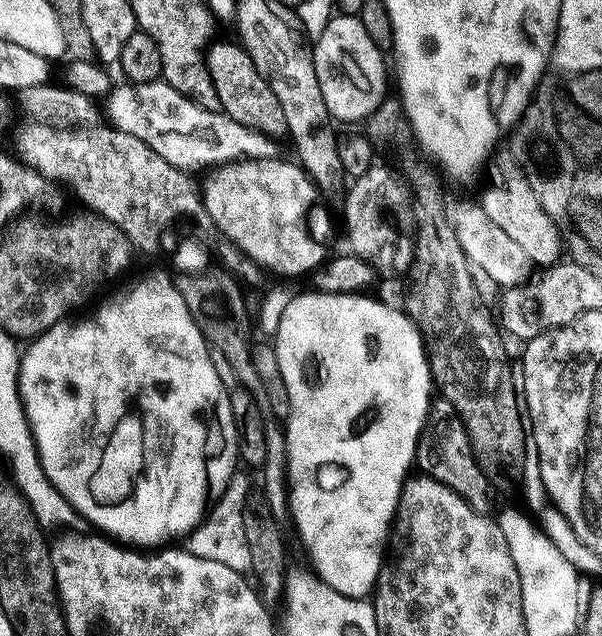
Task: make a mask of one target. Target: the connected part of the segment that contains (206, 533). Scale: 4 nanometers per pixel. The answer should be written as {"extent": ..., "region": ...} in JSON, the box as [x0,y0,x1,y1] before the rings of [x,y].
{"extent":[183,471,251,574],"region":[[[234,471],[220,496],[212,501],[201,523],[196,524],[183,537],[185,551],[195,554],[195,558],[211,558],[211,562],[223,562],[223,566],[231,566],[231,570],[245,574],[251,569],[251,549],[247,546],[245,525],[245,499],[249,496],[249,480],[241,473]]]}

